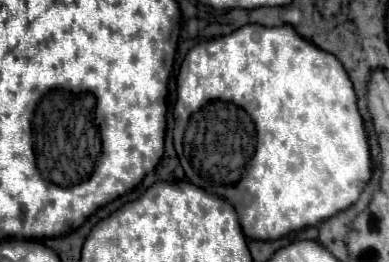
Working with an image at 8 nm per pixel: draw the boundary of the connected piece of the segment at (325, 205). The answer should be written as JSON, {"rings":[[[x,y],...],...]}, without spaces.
{"rings":[[[246,24],[228,36],[220,36],[220,38],[196,44],[186,54],[180,74],[178,74],[178,102],[174,106],[174,116],[176,116],[174,148],[178,152],[178,158],[186,172],[186,178],[192,184],[200,186],[202,190],[206,190],[208,194],[226,198],[236,208],[244,234],[252,240],[278,240],[278,238],[286,236],[288,232],[316,226],[318,222],[336,216],[338,212],[350,208],[358,200],[360,192],[364,190],[366,182],[372,176],[370,148],[368,148],[368,138],[364,132],[364,122],[358,112],[356,94],[354,94],[352,82],[350,82],[344,66],[340,64],[340,60],[334,54],[324,52],[318,46],[314,46],[312,42],[298,36],[292,26],[266,28],[260,24]]]}

